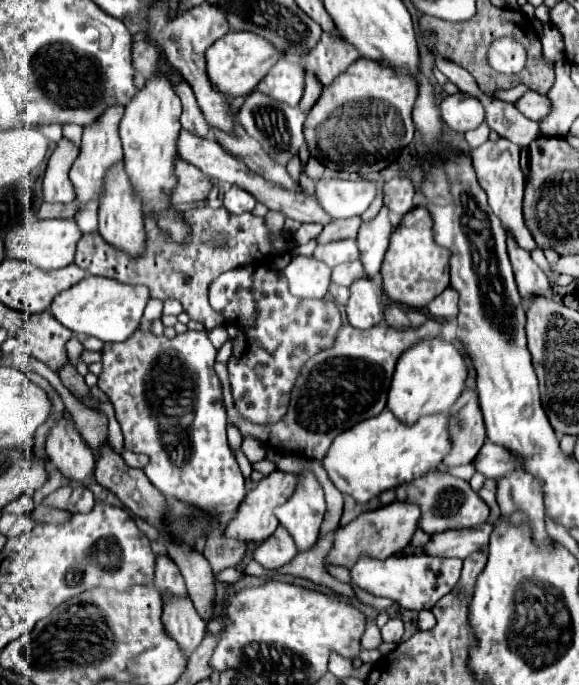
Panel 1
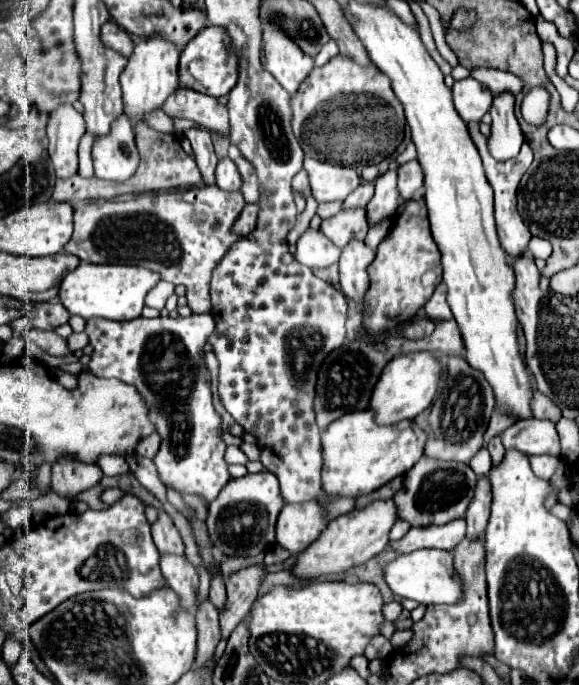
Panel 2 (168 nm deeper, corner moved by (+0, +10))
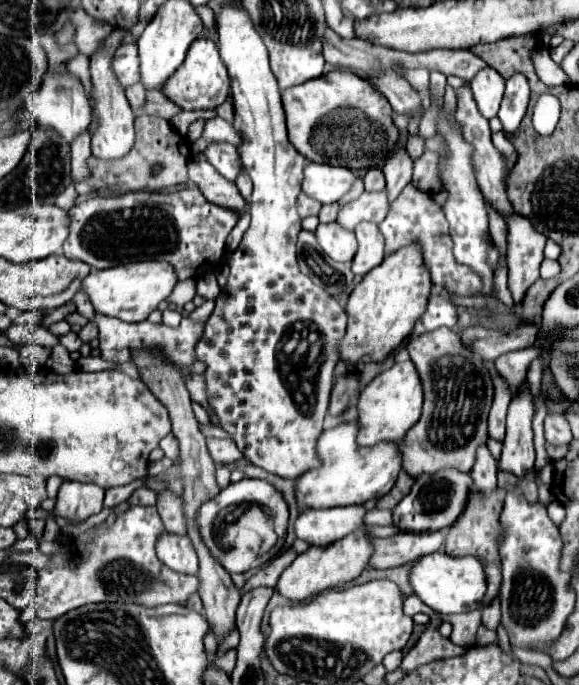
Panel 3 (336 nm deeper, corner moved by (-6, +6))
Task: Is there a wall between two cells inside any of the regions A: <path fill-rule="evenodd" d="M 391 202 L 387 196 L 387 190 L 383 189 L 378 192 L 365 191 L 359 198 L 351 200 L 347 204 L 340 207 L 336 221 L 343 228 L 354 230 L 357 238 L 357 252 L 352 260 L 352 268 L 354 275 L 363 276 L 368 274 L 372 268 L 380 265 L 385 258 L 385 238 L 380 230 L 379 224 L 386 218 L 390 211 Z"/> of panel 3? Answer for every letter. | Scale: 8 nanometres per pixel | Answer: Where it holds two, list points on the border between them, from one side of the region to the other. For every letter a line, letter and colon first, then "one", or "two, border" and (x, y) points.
A: two, border (378, 225), (369, 220), (362, 220), (355, 229)

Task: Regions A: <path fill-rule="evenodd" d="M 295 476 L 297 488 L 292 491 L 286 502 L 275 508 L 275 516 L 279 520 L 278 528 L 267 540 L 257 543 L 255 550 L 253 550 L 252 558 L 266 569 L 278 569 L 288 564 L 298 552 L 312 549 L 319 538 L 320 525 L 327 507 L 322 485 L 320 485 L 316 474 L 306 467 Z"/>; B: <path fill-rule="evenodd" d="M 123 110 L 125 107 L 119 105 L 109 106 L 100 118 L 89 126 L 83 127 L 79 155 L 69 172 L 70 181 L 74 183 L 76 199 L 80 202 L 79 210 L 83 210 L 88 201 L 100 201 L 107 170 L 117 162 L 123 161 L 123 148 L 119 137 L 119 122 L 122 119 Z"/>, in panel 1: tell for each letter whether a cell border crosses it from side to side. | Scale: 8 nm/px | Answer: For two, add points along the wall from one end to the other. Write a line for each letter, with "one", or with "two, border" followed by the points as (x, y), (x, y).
A: two, border (279, 525), (291, 536), (299, 551)
B: one

